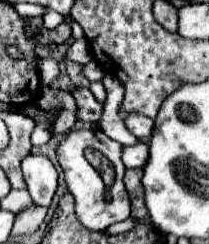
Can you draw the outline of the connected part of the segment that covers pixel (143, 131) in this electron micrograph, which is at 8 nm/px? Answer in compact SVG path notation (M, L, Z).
M137 112L129 114L125 118L125 124L127 124L129 132L135 134L141 142L147 142L149 136L151 136L151 132L153 132L153 120L147 118L147 116L143 116L143 114L137 114Z

